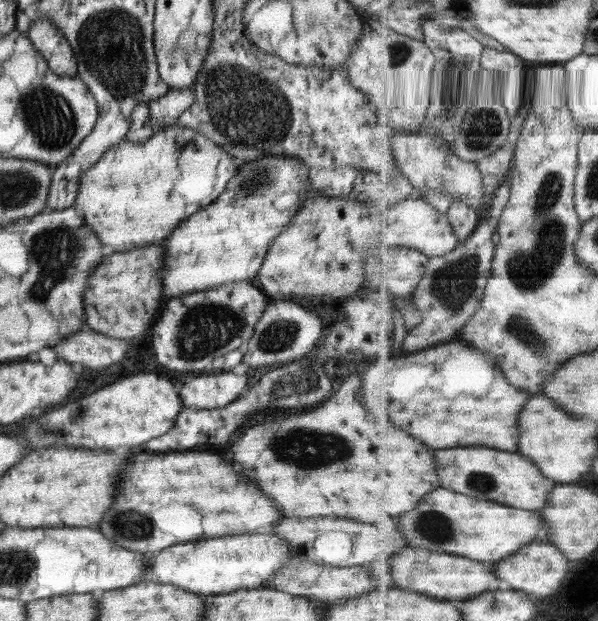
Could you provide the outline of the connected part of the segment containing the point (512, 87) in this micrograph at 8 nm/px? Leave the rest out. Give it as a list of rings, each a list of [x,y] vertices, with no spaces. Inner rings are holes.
[[[486,47],[483,53],[485,69],[497,70],[502,73],[501,95],[503,104],[508,108],[511,117],[519,114],[519,108],[524,105],[525,80],[527,80],[527,62],[516,52],[497,50]]]

